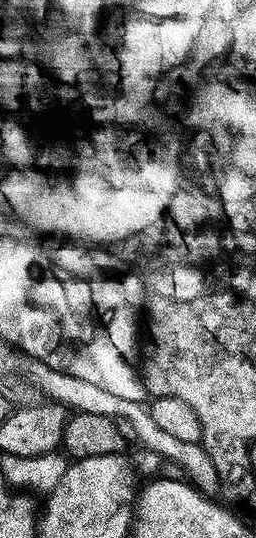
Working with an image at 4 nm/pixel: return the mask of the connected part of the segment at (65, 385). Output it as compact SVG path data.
M33 360L28 365L28 369L33 383L37 385L38 393L44 397L50 398L58 404L64 404L66 409L72 410L74 413L82 412L83 414L127 418L131 422L132 429L135 430L136 443L142 444L147 451L162 456L162 461L173 464L182 473L185 471L189 475L186 476L188 483L192 484L202 496L213 498L221 492L217 471L205 448L195 442L182 442L180 438L174 438L171 434L165 433L155 422L155 418L151 418L148 407L144 403L118 398L117 395L109 393L108 390L103 390L103 386L95 386L95 382L87 382L87 378L75 378L63 370L47 366L42 360Z

